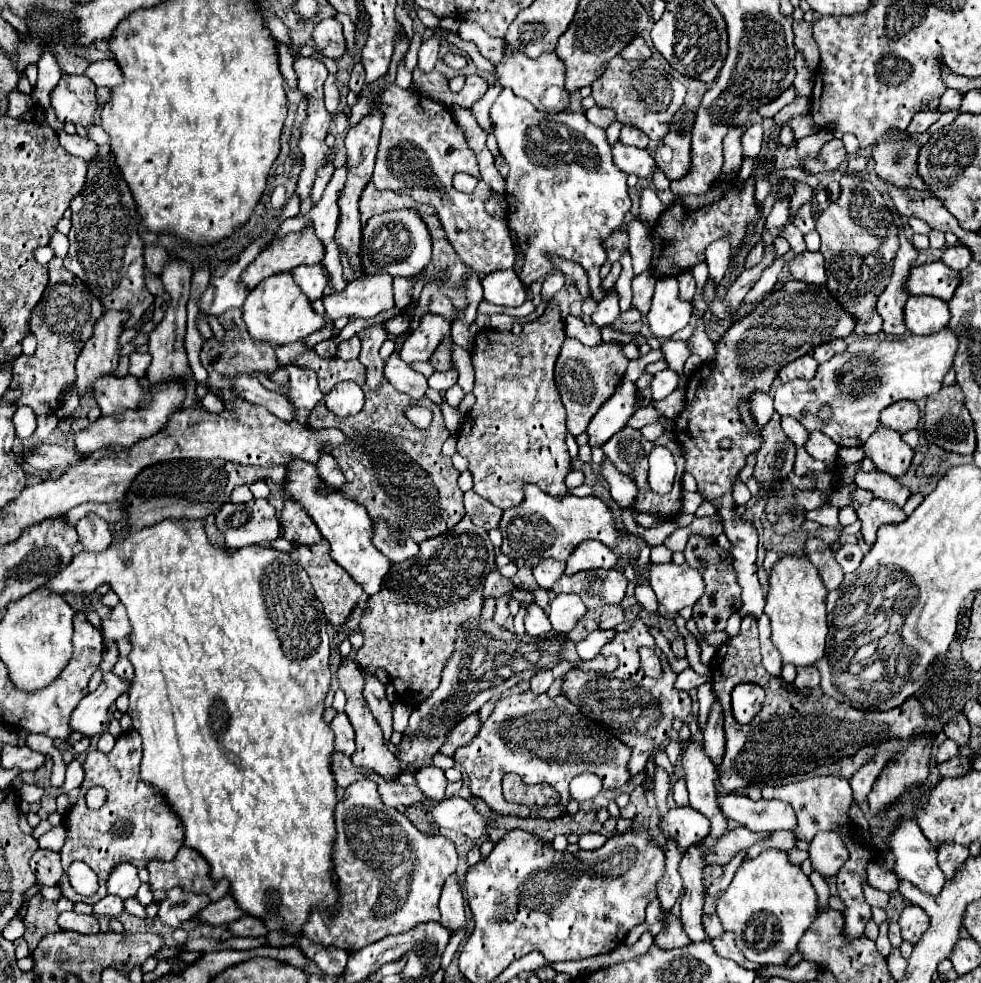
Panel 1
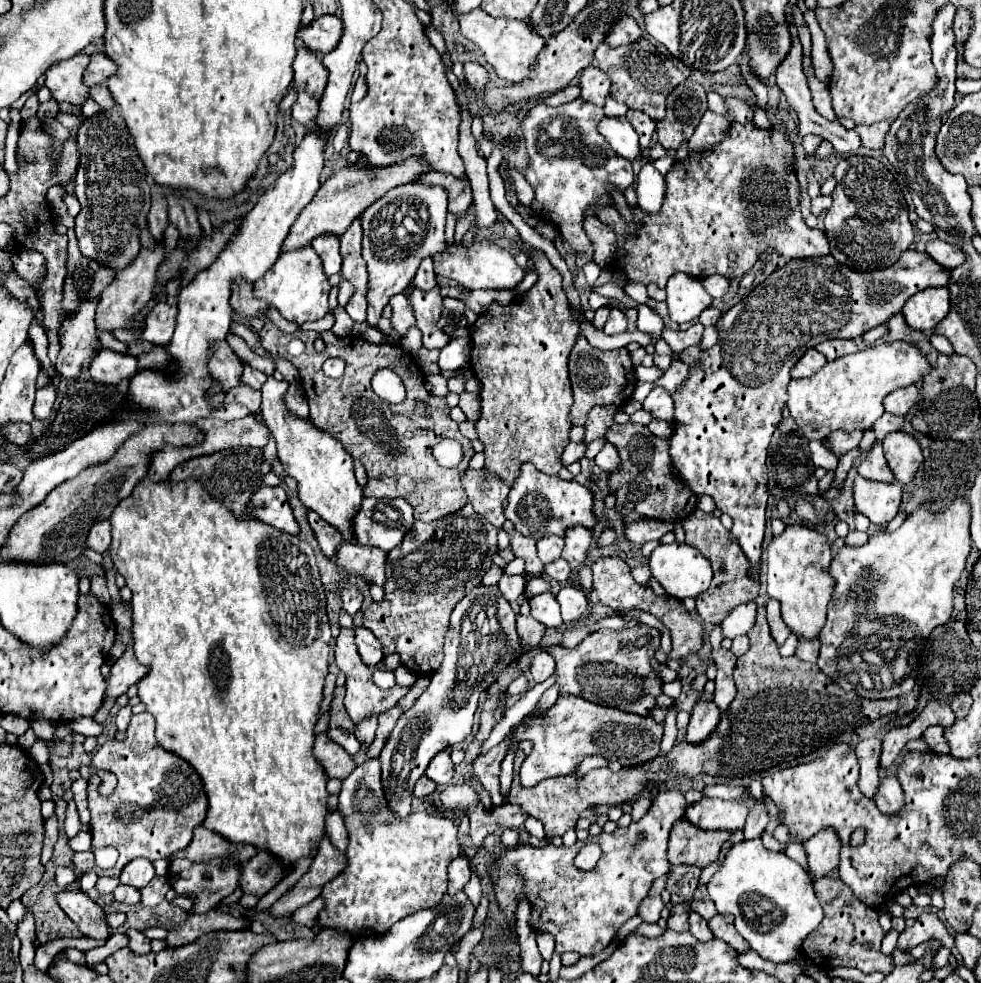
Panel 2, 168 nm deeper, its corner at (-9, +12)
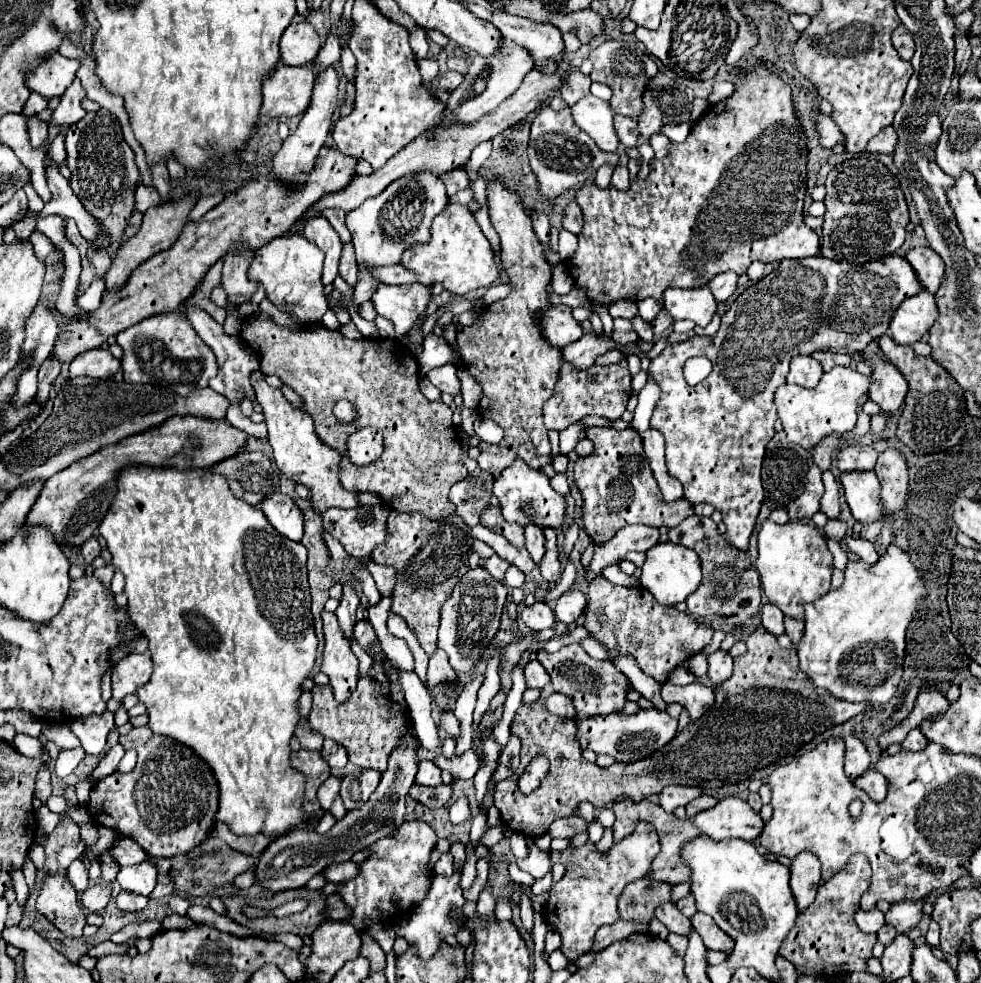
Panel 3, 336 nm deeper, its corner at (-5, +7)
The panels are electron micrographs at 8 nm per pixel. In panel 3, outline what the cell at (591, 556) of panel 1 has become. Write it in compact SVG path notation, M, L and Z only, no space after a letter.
M542 528L544 532L544 538L546 538L546 554L538 566L540 570L540 576L546 580L546 582L558 582L560 580L560 562L558 562L558 548L556 548L556 532L552 528Z

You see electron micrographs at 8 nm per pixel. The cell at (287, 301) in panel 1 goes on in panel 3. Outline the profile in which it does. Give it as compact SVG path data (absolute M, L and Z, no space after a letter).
M300 234L278 236L258 248L248 268L248 276L266 288L266 296L284 312L298 316L302 322L318 322L329 309L326 298L322 296L322 250L308 242Z

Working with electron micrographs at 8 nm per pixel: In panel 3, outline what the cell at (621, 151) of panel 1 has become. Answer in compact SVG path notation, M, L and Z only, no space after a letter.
M588 94L580 98L574 106L570 106L574 122L582 128L604 152L614 152L618 148L618 136L612 128L614 112L610 112L610 104Z

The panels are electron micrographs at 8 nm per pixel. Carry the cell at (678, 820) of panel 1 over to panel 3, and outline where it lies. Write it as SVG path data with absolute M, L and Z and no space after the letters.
M722 798L718 804L706 812L700 812L694 820L694 826L700 834L710 836L712 840L756 840L764 828L764 820L754 812L746 800L740 798Z

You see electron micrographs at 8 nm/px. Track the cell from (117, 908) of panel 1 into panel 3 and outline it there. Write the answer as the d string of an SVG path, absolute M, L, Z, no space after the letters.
M122 890L122 892L118 894L118 898L116 898L116 904L118 904L118 908L122 908L122 910L126 910L126 912L140 912L140 910L144 910L146 904L148 904L148 896Z

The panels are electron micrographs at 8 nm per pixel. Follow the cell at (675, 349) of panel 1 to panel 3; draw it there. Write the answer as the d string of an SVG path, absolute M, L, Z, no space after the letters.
M566 304L546 306L544 310L540 310L538 328L542 338L556 348L564 348L584 333L582 326L572 316L572 308Z

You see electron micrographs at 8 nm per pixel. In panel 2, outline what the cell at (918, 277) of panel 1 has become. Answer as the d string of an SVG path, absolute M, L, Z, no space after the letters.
M904 251L902 253L902 259L894 265L894 267L886 267L886 269L878 269L878 271L872 271L872 273L858 273L858 271L848 271L848 267L842 267L832 255L826 255L822 259L792 259L790 263L786 263L782 269L774 271L772 275L768 275L760 285L756 285L740 303L736 303L732 309L728 309L720 321L718 321L718 343L712 347L712 349L706 349L702 351L698 345L694 347L688 347L684 353L682 353L682 361L690 367L690 377L686 383L682 383L682 387L672 395L674 399L674 435L672 435L672 441L670 441L670 455L674 459L674 465L678 469L678 473L682 475L682 479L686 479L686 483L690 483L690 489L696 493L696 495L710 495L716 503L716 507L722 511L722 513L728 513L734 521L734 527L732 527L732 535L738 539L744 555L748 557L750 561L750 579L760 579L760 553L762 553L762 539L764 539L764 511L766 511L766 501L768 501L768 487L766 487L766 457L768 457L768 445L770 445L770 439L772 439L772 433L776 431L778 423L782 421L782 409L786 405L786 399L788 399L788 393L786 393L786 387L790 383L790 369L794 367L794 363L806 353L806 349L810 347L816 347L818 343L826 341L826 339L854 339L854 337L860 337L864 335L868 329L880 325L880 323L886 323L894 313L902 311L904 303L908 301L908 297L912 297L914 293L922 291L922 289L928 289L928 287L944 287L950 283L950 271L946 267L942 267L940 263L936 263L934 259L930 259L930 255L920 253L920 251Z

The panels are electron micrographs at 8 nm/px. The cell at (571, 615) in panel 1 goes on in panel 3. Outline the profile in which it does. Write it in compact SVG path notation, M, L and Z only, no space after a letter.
M568 590L566 594L562 594L558 598L554 614L558 616L560 622L564 622L564 624L570 626L570 624L574 624L582 616L584 606L586 606L584 592L580 592L580 590Z

